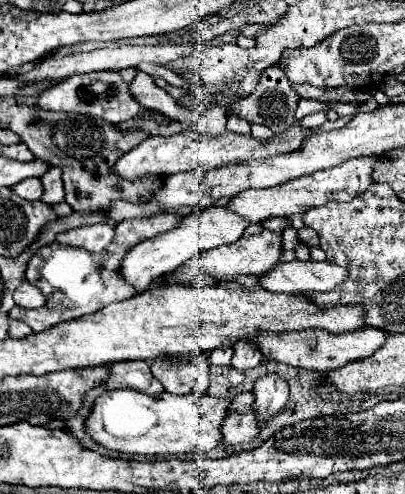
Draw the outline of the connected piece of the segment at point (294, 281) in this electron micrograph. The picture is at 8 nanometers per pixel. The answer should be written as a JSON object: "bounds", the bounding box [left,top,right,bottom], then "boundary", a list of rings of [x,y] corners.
{"bounds":[260,262,348,292],"boundary":[[[284,262],[260,276],[260,286],[268,292],[326,292],[340,286],[346,280],[348,272],[342,266],[330,262]]]}

